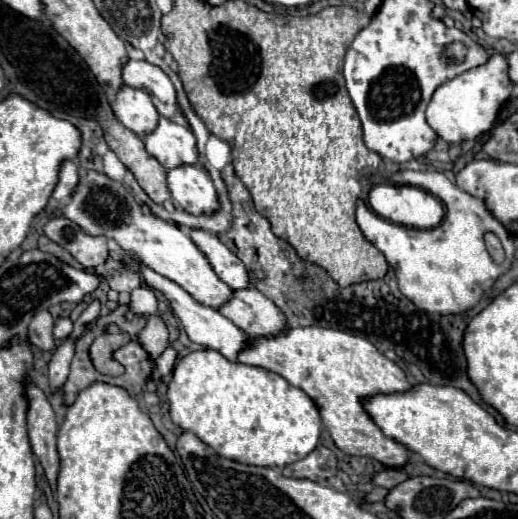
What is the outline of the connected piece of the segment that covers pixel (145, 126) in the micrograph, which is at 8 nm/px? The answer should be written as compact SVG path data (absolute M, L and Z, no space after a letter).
M123 86L117 92L111 108L117 120L125 124L129 130L133 130L137 136L151 134L157 128L157 122L159 122L157 108L153 106L149 94L145 94L139 88Z

